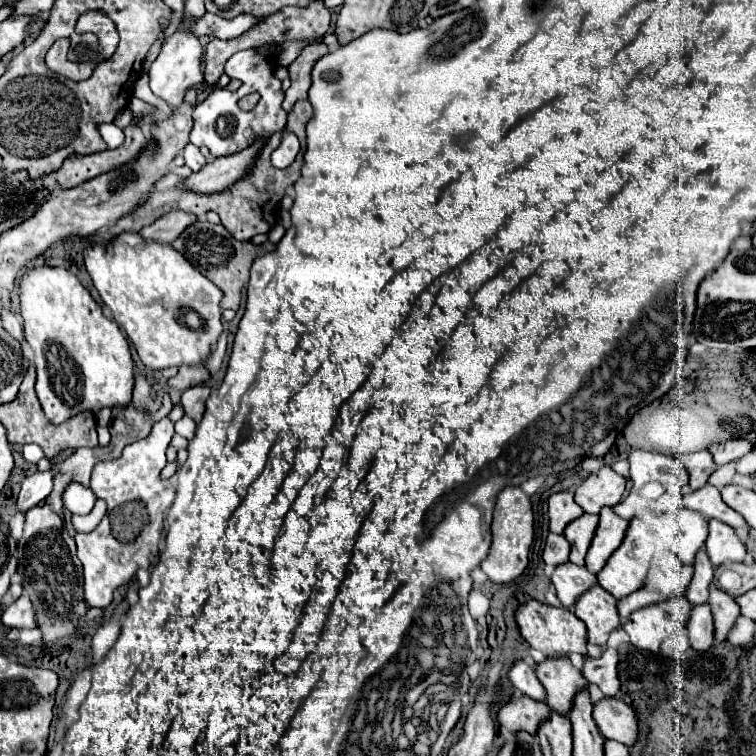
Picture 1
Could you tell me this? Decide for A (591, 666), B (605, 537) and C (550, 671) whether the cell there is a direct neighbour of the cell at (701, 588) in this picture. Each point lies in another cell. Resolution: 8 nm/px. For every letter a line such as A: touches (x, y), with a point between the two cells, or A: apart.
A: apart
B: apart
C: apart

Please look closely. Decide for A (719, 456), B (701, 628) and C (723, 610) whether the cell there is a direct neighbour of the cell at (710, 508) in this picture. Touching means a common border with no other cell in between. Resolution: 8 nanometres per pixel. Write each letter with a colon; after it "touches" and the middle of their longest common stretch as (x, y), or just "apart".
A: apart
B: apart
C: apart

